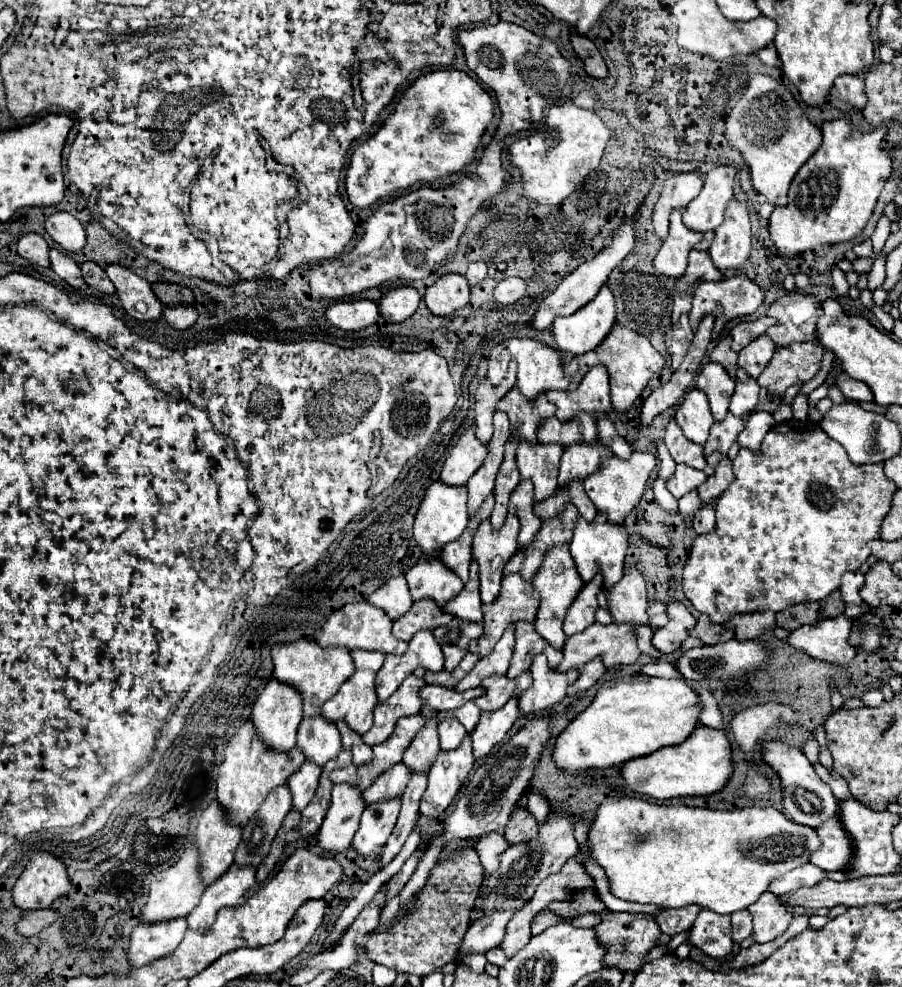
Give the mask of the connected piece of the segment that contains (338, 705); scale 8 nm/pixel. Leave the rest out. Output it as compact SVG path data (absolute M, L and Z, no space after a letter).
M352 652L352 658L354 658L356 672L340 686L340 690L336 692L334 698L330 698L330 700L324 702L324 706L322 706L322 718L330 720L334 724L342 720L354 732L364 734L372 726L372 710L374 710L374 706L378 702L376 692L374 692L374 678L376 678L378 670L382 668L386 654L382 654L382 652Z

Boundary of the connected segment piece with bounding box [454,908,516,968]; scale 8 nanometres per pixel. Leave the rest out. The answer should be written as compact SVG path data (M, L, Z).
M502 910L502 912L496 912L492 916L484 916L476 922L470 924L460 948L458 948L458 954L456 954L456 968L460 968L464 962L462 962L462 956L464 954L486 954L490 948L496 948L500 946L502 938L504 938L504 930L506 930L506 924L508 920L512 918L516 910Z

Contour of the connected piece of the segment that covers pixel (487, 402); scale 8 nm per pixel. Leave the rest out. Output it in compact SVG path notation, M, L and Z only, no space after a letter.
M514 360L508 366L508 374L502 380L500 386L492 386L488 380L480 382L476 390L476 402L474 402L474 412L476 412L476 436L482 444L488 444L492 440L492 416L496 412L496 404L510 392L516 384L516 364Z

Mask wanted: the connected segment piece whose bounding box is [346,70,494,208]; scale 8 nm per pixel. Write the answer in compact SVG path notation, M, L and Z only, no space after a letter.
M434 70L420 76L402 94L396 110L386 118L382 128L362 142L350 160L346 172L346 194L356 208L370 208L378 200L406 190L414 184L432 184L432 180L460 174L476 160L476 150L484 132L494 118L494 102L490 94L466 72L460 70Z

